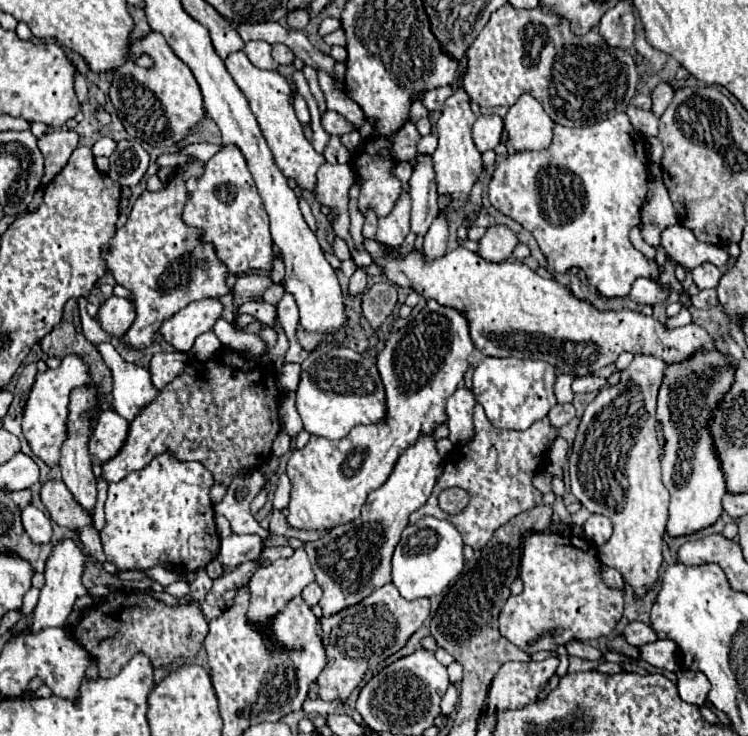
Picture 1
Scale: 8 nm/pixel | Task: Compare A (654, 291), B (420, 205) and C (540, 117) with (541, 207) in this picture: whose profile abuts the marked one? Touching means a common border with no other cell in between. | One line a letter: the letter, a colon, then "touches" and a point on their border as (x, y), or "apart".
A: touches (635, 280)
B: apart
C: touches (541, 148)

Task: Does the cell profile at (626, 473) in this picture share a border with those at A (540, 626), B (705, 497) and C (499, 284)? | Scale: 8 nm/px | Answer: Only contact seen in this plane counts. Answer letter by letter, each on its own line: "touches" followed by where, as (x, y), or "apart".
A: touches (598, 555)
B: touches (665, 487)
C: touches (653, 355)

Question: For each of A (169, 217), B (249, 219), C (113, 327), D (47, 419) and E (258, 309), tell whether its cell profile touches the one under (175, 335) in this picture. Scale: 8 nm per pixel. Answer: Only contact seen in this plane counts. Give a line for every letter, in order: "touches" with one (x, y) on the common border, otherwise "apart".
A: touches (185, 306)
B: apart
C: apart
D: apart
E: apart

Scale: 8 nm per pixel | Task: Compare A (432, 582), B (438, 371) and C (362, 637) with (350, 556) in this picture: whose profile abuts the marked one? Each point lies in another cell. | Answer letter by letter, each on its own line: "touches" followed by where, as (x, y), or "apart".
A: touches (393, 551)
B: touches (382, 483)
C: touches (358, 602)

